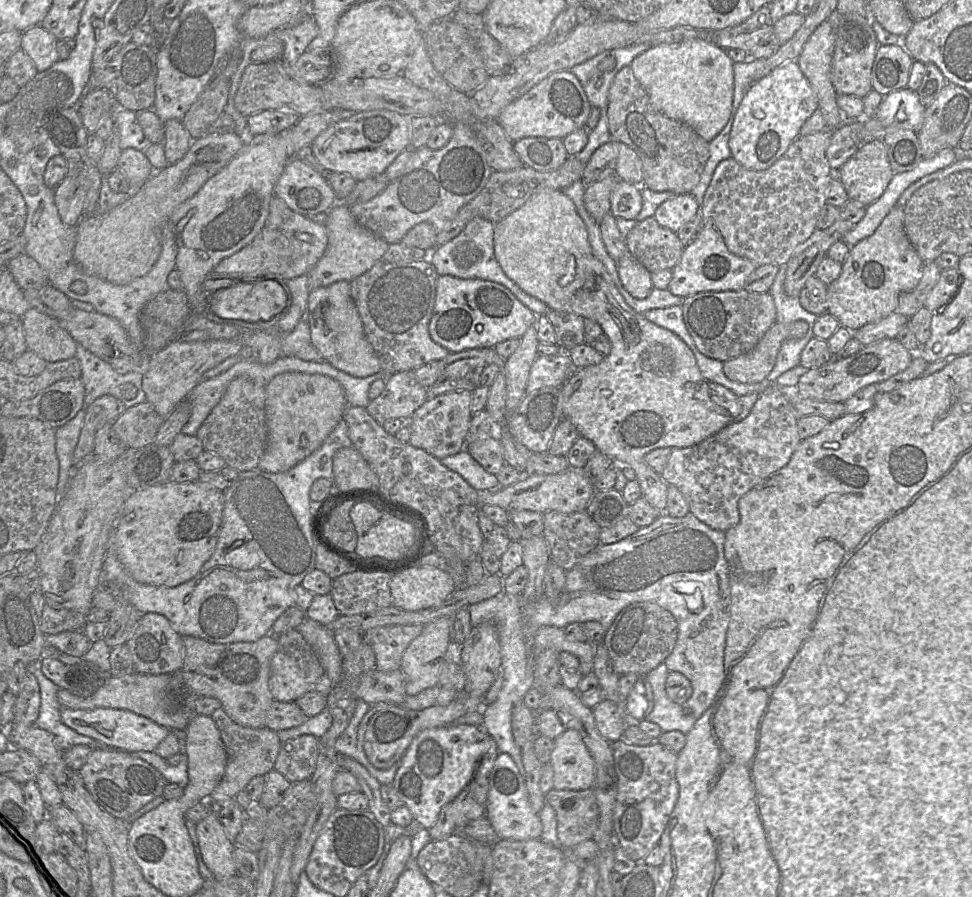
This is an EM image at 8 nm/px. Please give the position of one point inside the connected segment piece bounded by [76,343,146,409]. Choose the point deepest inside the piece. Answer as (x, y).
(99, 378)

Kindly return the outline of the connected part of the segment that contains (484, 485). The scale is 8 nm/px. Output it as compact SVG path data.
M462 449L455 455L443 458L440 462L450 470L458 473L476 490L497 489L500 487L496 476L486 472L466 449Z

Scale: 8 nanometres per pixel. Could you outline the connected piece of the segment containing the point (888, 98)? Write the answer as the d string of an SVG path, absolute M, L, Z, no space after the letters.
M907 87L885 95L874 116L862 118L863 142L881 138L889 126L918 131L923 123L925 109L916 91Z

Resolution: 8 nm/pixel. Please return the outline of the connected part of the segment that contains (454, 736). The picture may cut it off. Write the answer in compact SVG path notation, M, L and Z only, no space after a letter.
M450 724L418 733L403 754L392 787L411 812L414 822L430 829L441 809L470 783L481 758L491 746L491 736L482 727Z

